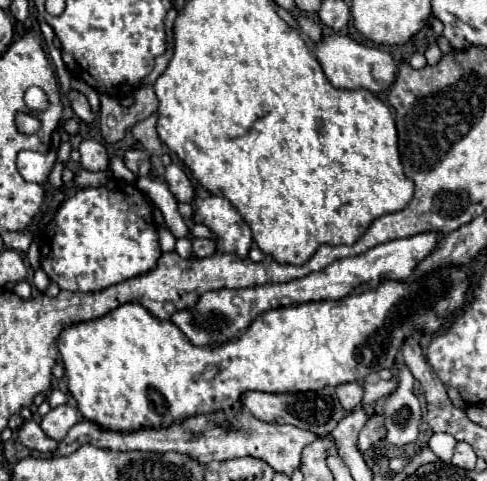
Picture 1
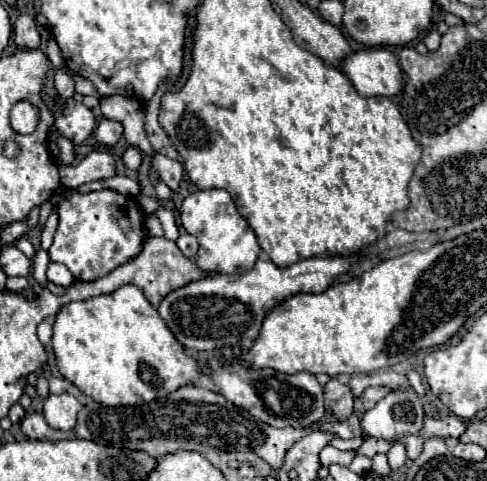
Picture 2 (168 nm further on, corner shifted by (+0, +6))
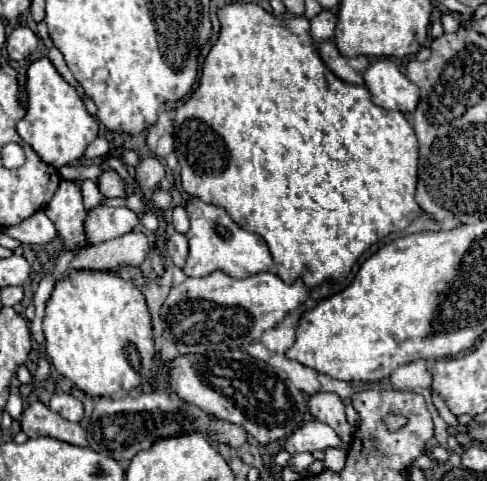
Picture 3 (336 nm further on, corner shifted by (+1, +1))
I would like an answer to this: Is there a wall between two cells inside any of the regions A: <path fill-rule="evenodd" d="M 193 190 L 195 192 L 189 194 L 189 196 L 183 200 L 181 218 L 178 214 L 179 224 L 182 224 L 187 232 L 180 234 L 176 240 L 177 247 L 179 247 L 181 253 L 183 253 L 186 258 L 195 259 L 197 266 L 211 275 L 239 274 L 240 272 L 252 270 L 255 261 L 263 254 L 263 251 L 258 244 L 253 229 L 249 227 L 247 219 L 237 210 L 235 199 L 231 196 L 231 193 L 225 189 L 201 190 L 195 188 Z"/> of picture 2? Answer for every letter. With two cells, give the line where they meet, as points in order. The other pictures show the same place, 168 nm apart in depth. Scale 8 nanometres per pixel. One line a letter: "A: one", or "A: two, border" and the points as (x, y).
A: two, border (187, 233), (190, 233), (198, 241), (198, 250), (193, 258)

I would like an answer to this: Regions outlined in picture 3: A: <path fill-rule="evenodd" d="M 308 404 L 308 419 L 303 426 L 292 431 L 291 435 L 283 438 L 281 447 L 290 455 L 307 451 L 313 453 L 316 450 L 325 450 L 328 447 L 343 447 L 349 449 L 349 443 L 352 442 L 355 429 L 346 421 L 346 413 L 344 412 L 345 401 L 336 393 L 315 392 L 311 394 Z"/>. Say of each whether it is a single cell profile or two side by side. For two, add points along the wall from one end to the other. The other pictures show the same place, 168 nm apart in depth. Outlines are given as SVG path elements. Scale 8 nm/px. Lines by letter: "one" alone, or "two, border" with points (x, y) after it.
A: two, border (309, 418), (327, 424), (344, 442), (348, 443)

